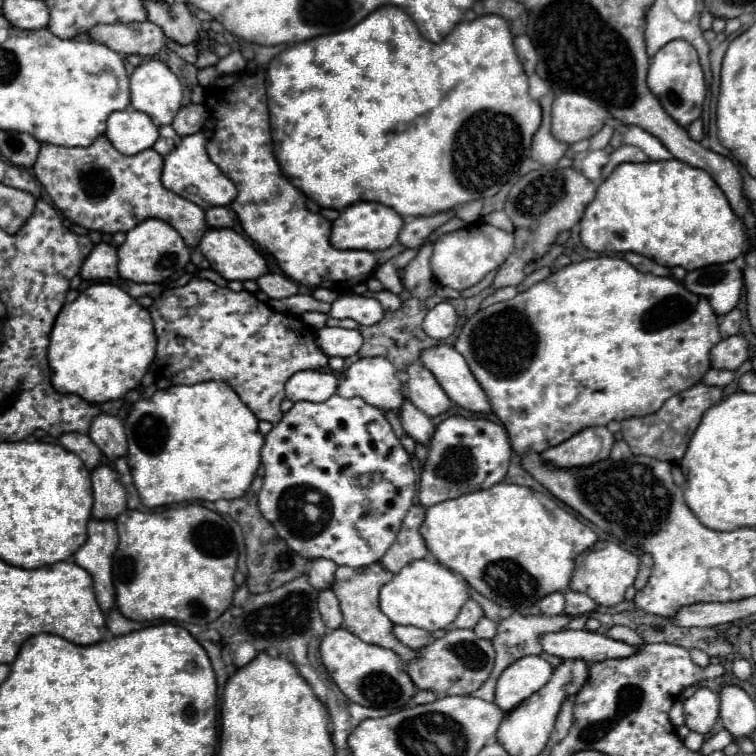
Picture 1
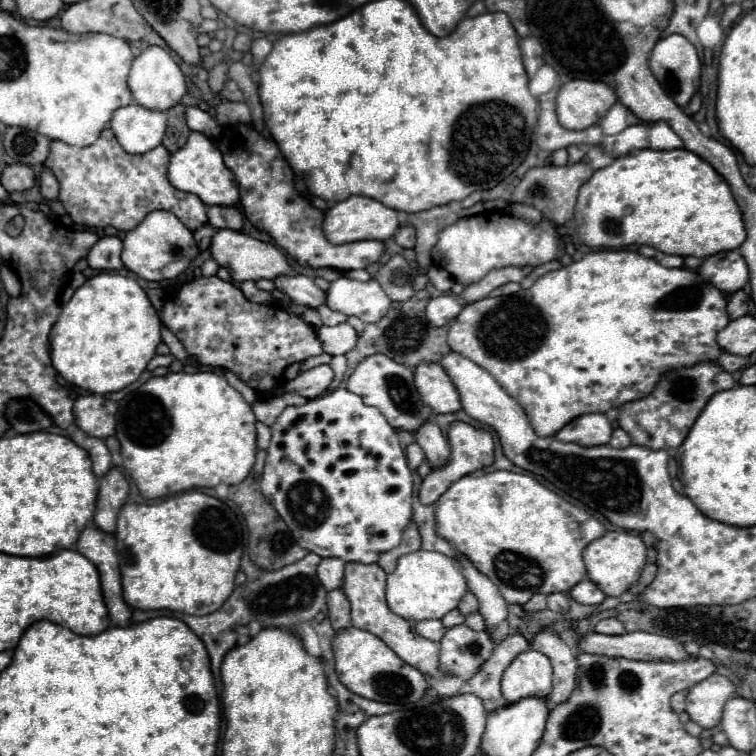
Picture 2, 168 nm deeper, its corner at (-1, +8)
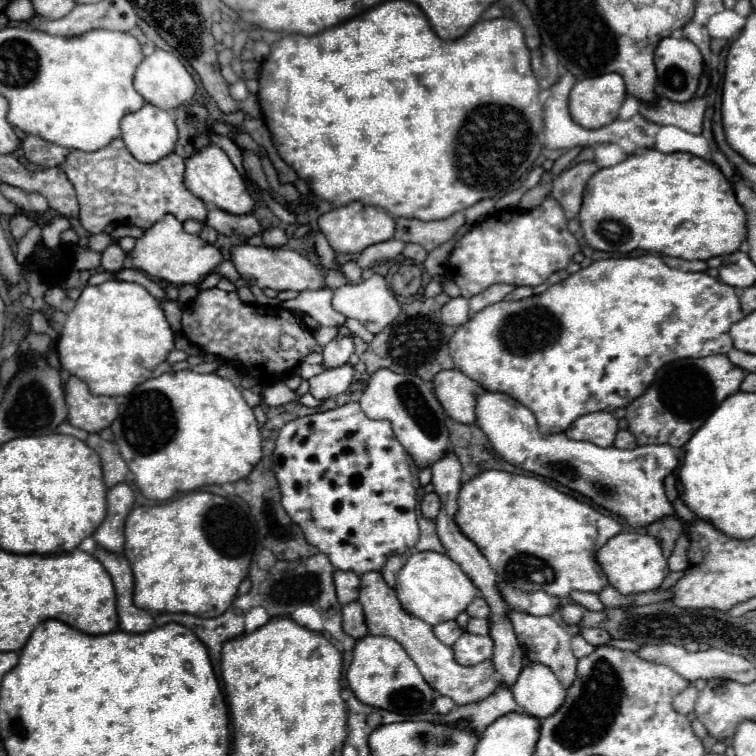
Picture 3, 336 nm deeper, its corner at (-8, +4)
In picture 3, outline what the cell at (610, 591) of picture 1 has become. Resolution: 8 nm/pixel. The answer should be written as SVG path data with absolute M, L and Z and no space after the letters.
M620 532L618 536L610 538L596 554L600 566L604 568L608 582L620 592L620 594L638 594L638 592L650 592L660 588L664 578L670 574L668 570L668 558L662 554L662 544L650 534L638 534L638 532Z

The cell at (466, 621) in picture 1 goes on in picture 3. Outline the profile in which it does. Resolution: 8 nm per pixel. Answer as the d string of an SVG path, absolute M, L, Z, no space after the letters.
M476 598L476 600L468 606L466 612L468 612L472 618L488 618L488 616L490 616L490 606L486 604L484 598Z

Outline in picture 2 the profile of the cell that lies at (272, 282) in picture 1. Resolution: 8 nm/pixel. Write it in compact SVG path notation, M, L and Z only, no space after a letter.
M295 274L295 276L277 276L275 280L275 288L283 294L287 294L293 302L297 304L305 304L311 308L317 308L319 304L325 302L325 292L319 290L315 286L315 282L303 274Z

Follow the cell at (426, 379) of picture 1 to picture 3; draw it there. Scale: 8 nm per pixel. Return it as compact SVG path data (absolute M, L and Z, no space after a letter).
M442 370L434 378L434 392L450 418L460 424L476 422L476 398L484 392L460 370Z

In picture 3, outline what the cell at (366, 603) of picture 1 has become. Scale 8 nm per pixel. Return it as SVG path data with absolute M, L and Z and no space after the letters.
M366 572L360 576L362 586L360 586L360 596L358 602L364 608L364 618L370 634L376 636L388 636L400 642L400 646L410 654L410 658L416 662L420 674L424 680L430 684L430 688L438 690L442 696L448 696L454 700L456 706L464 704L474 704L484 698L488 698L492 692L496 692L498 682L492 678L494 664L490 660L484 660L484 664L476 666L462 666L454 658L454 650L446 644L442 644L436 636L430 624L422 622L416 616L410 616L398 602L396 592L384 582L380 572Z

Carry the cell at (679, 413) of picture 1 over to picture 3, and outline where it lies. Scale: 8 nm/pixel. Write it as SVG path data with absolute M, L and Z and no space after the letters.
M726 354L672 362L660 368L648 392L626 408L628 430L636 436L638 444L670 444L680 448L730 394L740 390L742 380L744 370L736 368Z

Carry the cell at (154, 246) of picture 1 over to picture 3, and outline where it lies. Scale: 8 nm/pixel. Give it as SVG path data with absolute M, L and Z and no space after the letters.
M172 214L164 216L150 230L146 230L146 234L140 240L136 240L130 258L134 262L134 268L146 272L152 280L160 280L176 286L196 284L202 276L210 274L224 260L222 252L214 244L208 244L200 236L184 232L182 222L176 220Z

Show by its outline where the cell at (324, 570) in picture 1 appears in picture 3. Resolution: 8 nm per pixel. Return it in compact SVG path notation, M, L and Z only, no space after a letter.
M334 572L334 584L336 584L336 594L340 604L350 604L352 600L358 600L358 590L360 590L360 578L354 572Z

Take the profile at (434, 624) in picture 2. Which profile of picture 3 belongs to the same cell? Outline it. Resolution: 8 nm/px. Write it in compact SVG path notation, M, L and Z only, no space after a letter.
M448 620L448 622L442 622L442 624L436 624L436 626L434 626L434 634L436 634L438 640L444 642L446 646L452 646L452 644L460 638L462 632L464 632L464 630L462 630L454 620Z

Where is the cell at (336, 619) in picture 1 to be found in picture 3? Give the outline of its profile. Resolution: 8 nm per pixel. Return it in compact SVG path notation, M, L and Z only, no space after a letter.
M350 602L350 604L342 606L342 618L344 618L344 622L342 622L344 632L350 634L352 638L360 640L360 638L364 638L368 634L360 602Z

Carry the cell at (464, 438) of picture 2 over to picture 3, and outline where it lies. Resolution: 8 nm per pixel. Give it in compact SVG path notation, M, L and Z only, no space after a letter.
M436 492L426 494L426 496L422 498L422 502L420 502L420 510L422 510L422 514L424 514L426 518L434 520L434 518L438 516L438 510L440 510L440 498L438 498L438 494L436 494Z

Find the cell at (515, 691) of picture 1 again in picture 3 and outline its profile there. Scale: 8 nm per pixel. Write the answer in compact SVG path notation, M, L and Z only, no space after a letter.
M528 664L512 688L514 700L528 716L544 720L564 702L566 688L544 664Z

